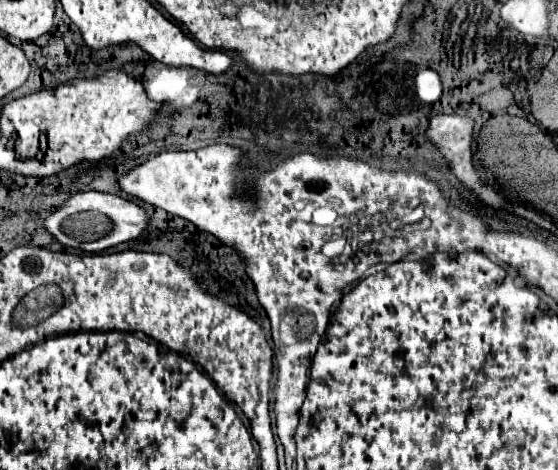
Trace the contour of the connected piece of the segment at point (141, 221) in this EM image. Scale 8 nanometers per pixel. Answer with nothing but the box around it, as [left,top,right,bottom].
[43,191,147,253]

